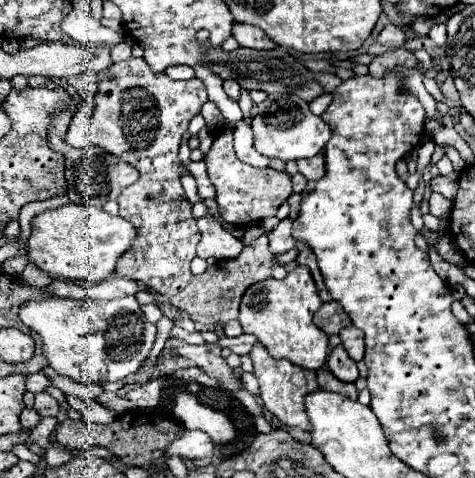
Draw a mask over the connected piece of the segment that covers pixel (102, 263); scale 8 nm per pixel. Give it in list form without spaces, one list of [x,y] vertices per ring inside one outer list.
[[[65,204],[55,210],[45,210],[31,220],[31,236],[27,240],[27,254],[31,264],[41,268],[53,278],[65,280],[85,280],[85,282],[103,282],[115,272],[117,258],[133,244],[135,228],[123,220],[121,216],[111,216],[103,208],[95,206],[79,206],[79,204]]]

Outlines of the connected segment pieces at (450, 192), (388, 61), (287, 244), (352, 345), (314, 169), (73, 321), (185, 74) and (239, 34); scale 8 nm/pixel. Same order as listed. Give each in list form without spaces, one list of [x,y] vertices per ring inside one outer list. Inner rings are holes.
[[[451,172],[449,176],[437,176],[431,180],[433,192],[443,194],[447,200],[453,200],[457,194],[457,172]]]
[[[401,48],[401,50],[387,50],[387,52],[379,54],[379,56],[375,56],[375,60],[369,66],[369,74],[379,78],[385,72],[393,70],[395,66],[407,66],[407,68],[418,69],[416,62],[417,58],[411,52],[407,52],[405,48]]]
[[[287,218],[287,220],[281,220],[269,234],[269,248],[277,256],[291,250],[293,246],[295,246],[295,240],[291,236],[291,220]]]
[[[349,326],[349,328],[343,328],[339,332],[341,336],[341,342],[343,342],[343,348],[347,350],[347,354],[359,362],[363,360],[363,354],[365,354],[365,344],[363,344],[363,332],[355,326]]]
[[[319,152],[311,160],[297,160],[297,166],[307,180],[319,180],[325,176],[325,154]]]
[[[135,296],[117,300],[69,300],[47,298],[25,302],[19,318],[43,340],[43,354],[49,366],[63,376],[83,384],[119,382],[133,374],[149,356],[157,330],[139,310]]]
[[[185,65],[170,66],[165,70],[165,73],[175,80],[188,80],[195,76],[194,70]]]
[[[235,24],[233,26],[233,36],[245,48],[269,50],[269,48],[277,46],[261,28],[255,28],[255,26],[249,26],[249,24]]]

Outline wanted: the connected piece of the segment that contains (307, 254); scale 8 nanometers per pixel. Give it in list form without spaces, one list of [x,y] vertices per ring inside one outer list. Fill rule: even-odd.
[[[297,242],[297,248],[301,250],[301,252],[299,252],[299,256],[297,256],[297,262],[309,268],[309,272],[311,272],[311,276],[313,276],[313,280],[315,280],[317,288],[319,288],[319,290],[323,290],[323,278],[321,278],[321,272],[319,272],[319,268],[317,268],[315,254],[311,252],[311,248],[307,248],[307,246],[305,246],[305,244],[301,244],[301,242]]]

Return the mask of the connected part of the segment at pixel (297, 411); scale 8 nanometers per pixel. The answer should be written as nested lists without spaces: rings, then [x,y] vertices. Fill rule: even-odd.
[[[257,344],[253,348],[251,358],[253,358],[253,366],[255,366],[253,374],[259,380],[261,398],[263,398],[265,408],[269,412],[273,412],[285,426],[293,426],[293,428],[301,428],[305,432],[311,432],[311,422],[305,414],[305,396],[319,390],[317,372],[303,370],[303,368],[291,364],[289,360],[275,360],[269,356],[269,352],[261,344]]]

